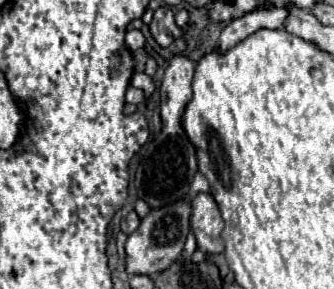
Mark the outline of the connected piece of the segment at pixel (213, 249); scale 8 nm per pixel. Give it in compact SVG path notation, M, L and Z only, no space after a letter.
M197 194L193 200L191 230L197 238L197 248L205 254L221 254L225 250L221 240L223 218L211 194Z

